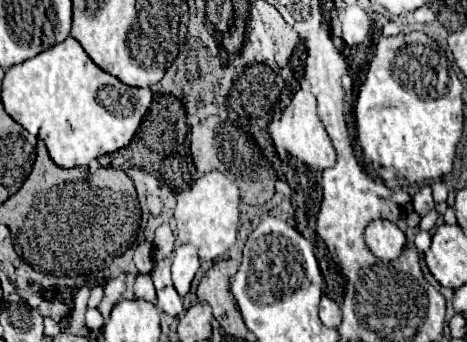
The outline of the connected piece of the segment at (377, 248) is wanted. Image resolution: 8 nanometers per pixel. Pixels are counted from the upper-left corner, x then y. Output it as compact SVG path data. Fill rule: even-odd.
M372 220L364 232L370 252L380 260L396 260L404 250L404 232L388 220Z

